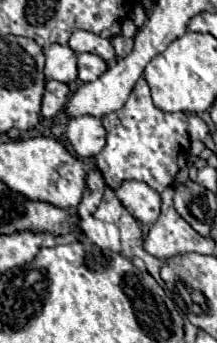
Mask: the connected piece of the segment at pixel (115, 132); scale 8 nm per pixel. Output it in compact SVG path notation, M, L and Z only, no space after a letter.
M139 78L126 104L108 116L103 116L107 144L101 150L103 160L95 160L105 182L115 190L123 180L141 180L157 192L173 184L177 172L189 156L189 134L185 112L163 112L153 106L145 78Z

